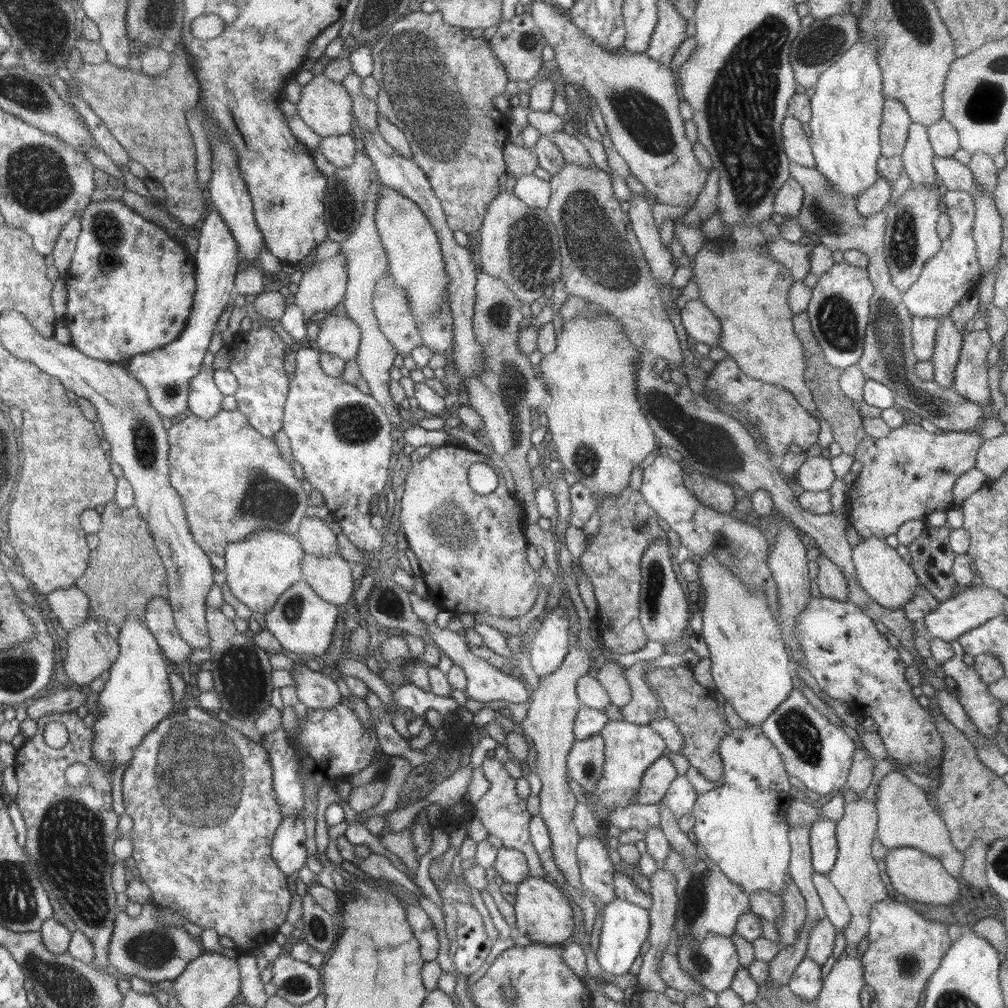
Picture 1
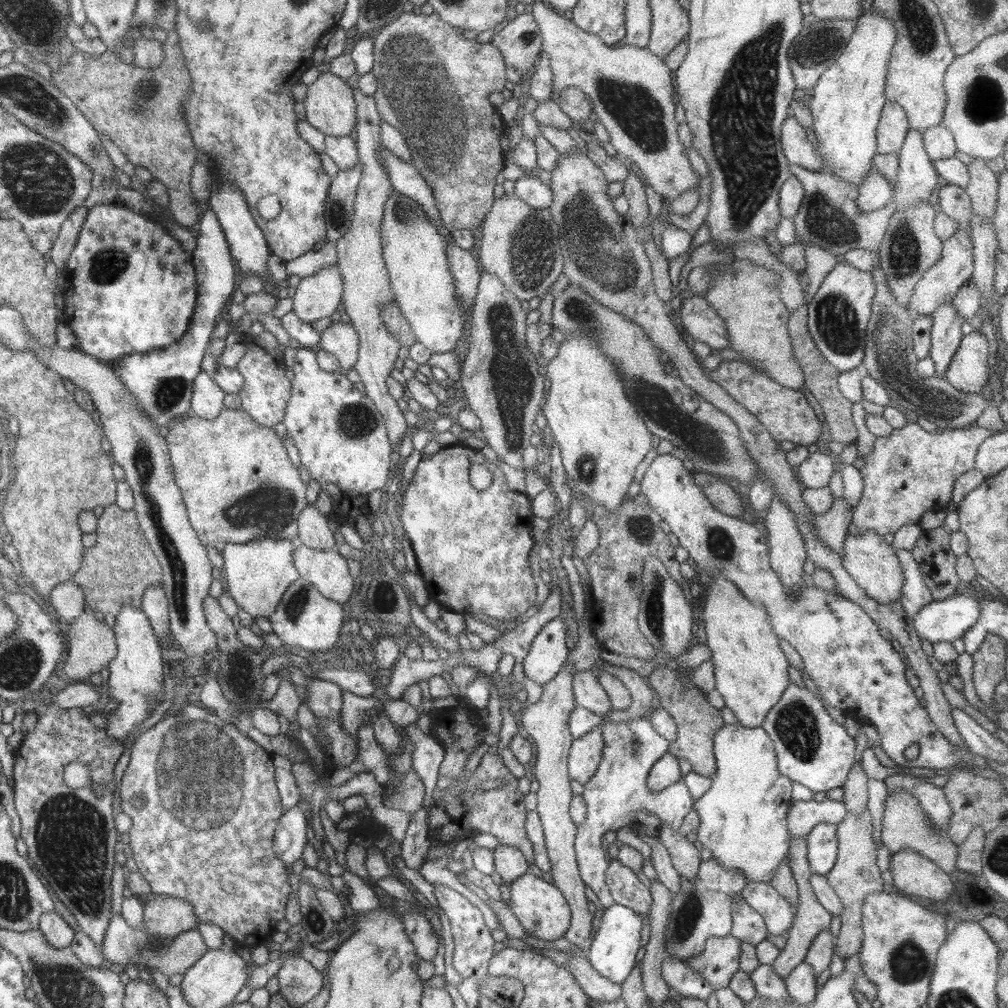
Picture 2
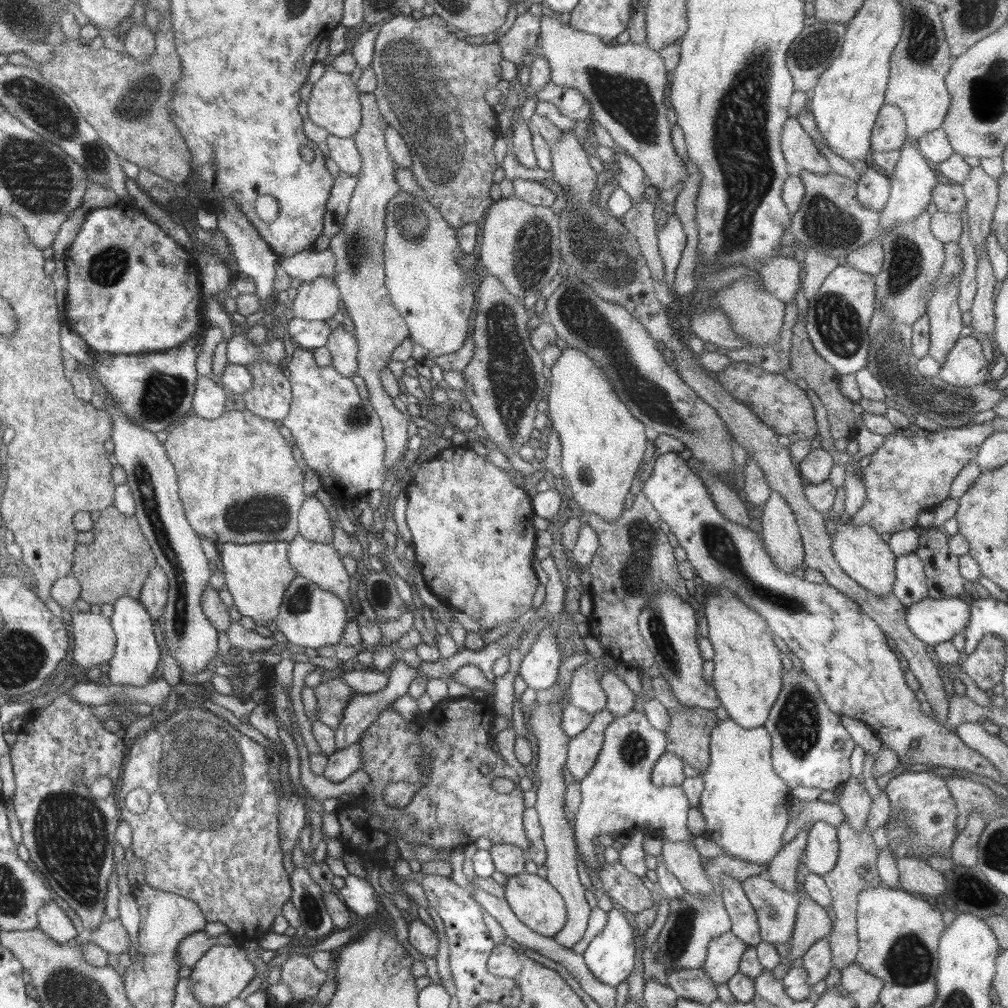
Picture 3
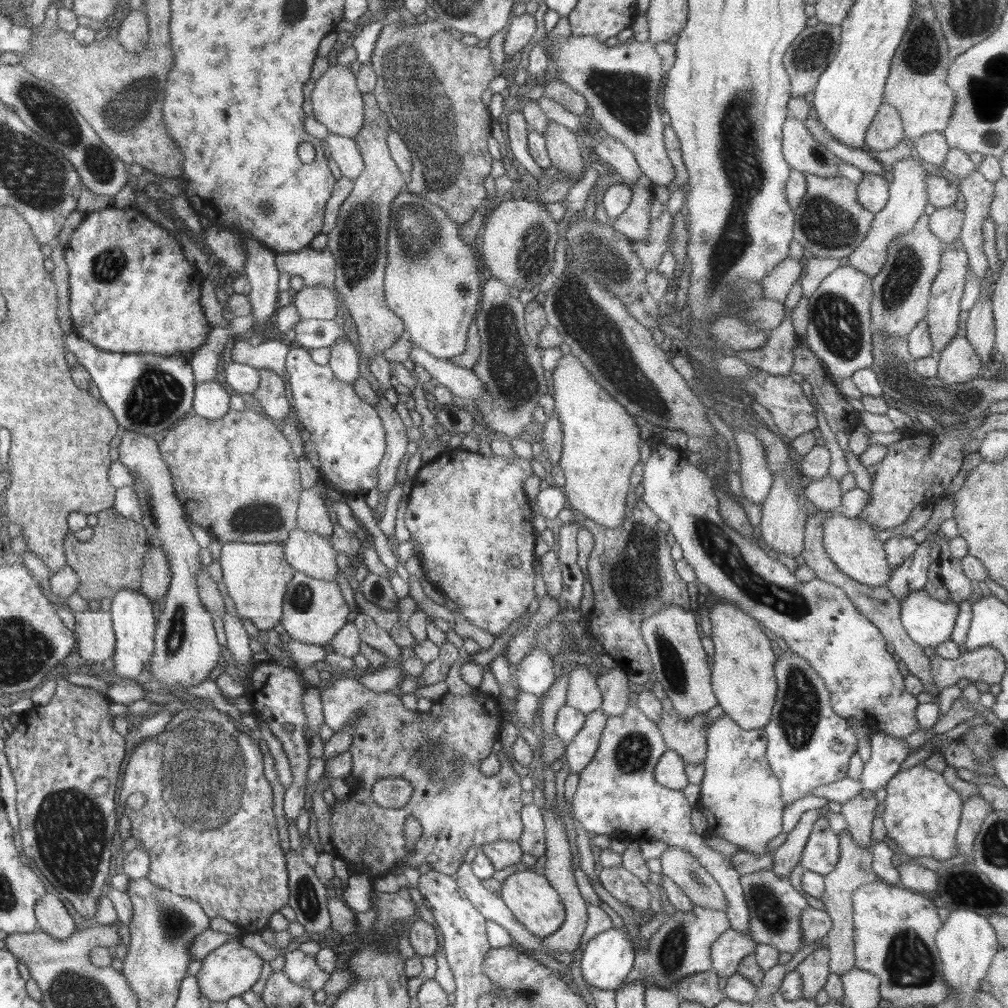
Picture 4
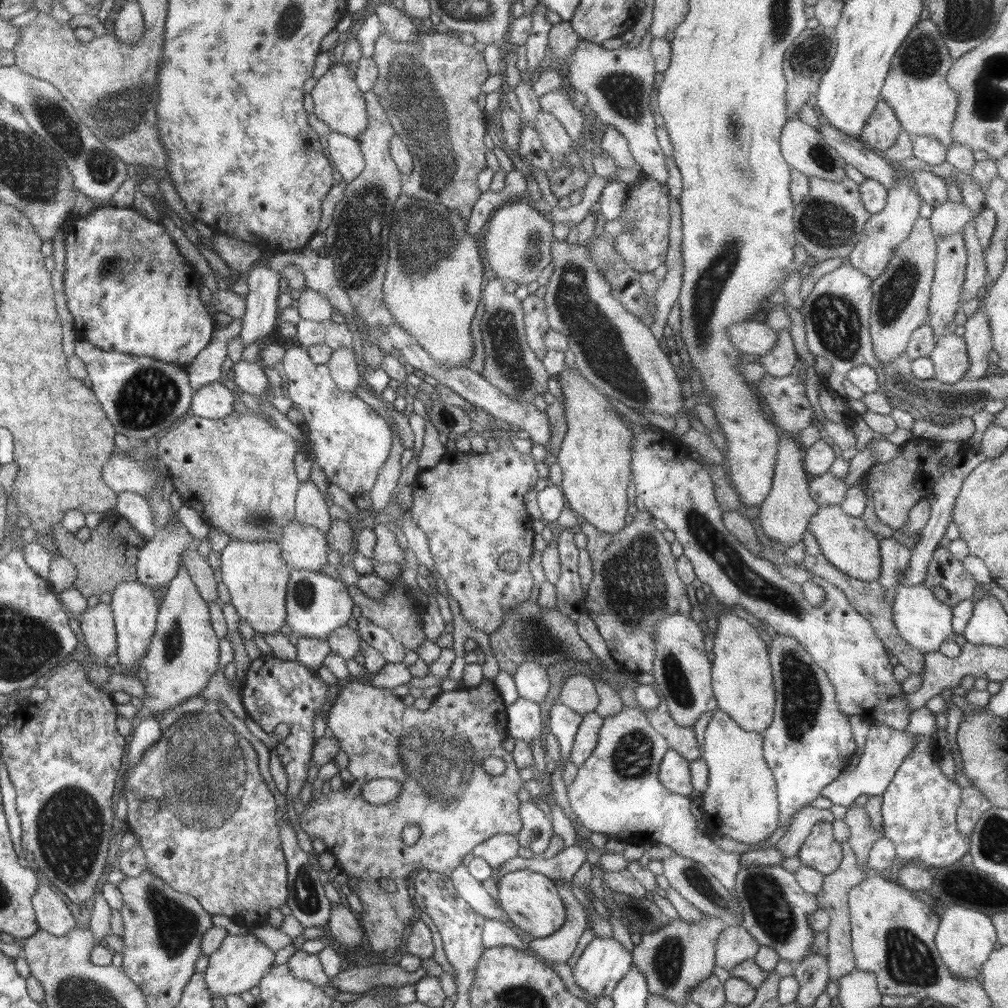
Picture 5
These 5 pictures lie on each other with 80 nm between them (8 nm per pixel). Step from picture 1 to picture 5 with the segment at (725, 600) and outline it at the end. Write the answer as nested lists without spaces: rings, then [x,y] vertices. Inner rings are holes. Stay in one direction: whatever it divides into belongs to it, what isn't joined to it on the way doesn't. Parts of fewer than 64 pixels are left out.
[[[718,606],[714,612],[718,626],[711,655],[712,690],[717,708],[728,714],[740,728],[763,734],[772,722],[775,709],[775,684],[767,645],[754,625],[732,614],[729,609]]]

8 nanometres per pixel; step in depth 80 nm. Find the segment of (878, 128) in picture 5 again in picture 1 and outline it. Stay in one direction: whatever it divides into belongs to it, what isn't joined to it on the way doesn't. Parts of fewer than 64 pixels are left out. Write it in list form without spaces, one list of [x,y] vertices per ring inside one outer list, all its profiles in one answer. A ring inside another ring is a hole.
[[[887,98],[883,102],[882,125],[879,129],[882,156],[901,156],[912,124],[899,100]]]

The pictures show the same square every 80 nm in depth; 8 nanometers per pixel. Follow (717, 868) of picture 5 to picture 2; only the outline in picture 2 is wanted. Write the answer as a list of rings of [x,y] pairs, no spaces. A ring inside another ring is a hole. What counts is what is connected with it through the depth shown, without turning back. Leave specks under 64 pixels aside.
[[[648,717],[604,721],[601,724],[601,733],[604,743],[602,760],[592,778],[584,784],[586,818],[577,827],[575,853],[583,883],[594,891],[602,906],[608,908],[615,900],[605,881],[610,860],[602,849],[604,834],[608,830],[617,831],[623,826],[632,827],[633,816],[642,810],[658,816],[662,825],[671,826],[678,833],[684,817],[693,810],[693,798],[684,778],[658,793],[647,787],[649,770],[664,753],[669,752],[671,743],[653,729]],[[741,895],[732,901],[733,927],[731,935],[739,941],[756,946],[766,939],[767,928],[764,919],[754,910]]]

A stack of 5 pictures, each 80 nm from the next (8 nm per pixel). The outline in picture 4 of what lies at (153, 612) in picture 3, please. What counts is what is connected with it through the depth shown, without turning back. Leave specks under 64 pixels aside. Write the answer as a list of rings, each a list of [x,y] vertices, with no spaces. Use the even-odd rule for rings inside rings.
[[[159,547],[148,548],[148,553],[144,555],[144,565],[142,565],[142,581],[140,581],[140,593],[152,601],[158,601],[168,591],[172,580],[172,571],[168,565],[168,559],[164,551]]]

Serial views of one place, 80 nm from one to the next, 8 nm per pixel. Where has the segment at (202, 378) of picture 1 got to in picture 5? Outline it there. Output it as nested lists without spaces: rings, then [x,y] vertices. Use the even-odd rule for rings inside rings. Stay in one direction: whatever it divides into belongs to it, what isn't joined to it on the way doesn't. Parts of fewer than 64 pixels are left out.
[[[220,380],[209,382],[193,391],[190,413],[210,419],[224,418],[234,411],[236,401],[234,393]]]

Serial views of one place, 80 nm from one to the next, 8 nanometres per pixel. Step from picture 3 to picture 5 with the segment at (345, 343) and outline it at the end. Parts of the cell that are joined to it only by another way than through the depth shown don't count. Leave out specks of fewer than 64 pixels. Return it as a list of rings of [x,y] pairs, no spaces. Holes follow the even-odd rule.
[[[340,347],[332,351],[327,362],[332,380],[340,390],[355,393],[356,387],[360,385],[360,372],[356,357],[351,348]]]

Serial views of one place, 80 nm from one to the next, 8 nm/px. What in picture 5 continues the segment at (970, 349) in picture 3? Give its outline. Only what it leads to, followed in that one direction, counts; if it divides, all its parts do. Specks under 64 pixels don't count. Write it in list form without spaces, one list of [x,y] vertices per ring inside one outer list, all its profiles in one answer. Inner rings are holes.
[[[948,333],[937,340],[936,348],[929,356],[935,368],[934,378],[945,384],[954,384],[965,378],[969,367],[969,356],[966,343],[962,337],[955,333]]]

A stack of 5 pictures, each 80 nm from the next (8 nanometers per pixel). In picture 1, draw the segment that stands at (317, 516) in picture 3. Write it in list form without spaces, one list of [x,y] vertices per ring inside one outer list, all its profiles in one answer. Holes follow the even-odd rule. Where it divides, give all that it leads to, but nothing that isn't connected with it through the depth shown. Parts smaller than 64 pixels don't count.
[[[305,515],[300,522],[299,544],[304,553],[318,558],[328,558],[339,553],[337,535],[318,517]]]

